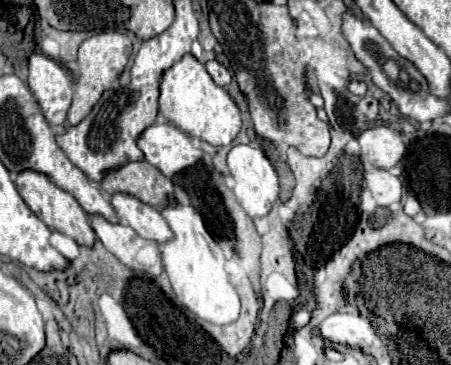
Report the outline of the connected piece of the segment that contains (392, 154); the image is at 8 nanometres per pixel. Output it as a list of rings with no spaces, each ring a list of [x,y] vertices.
[[[386,125],[366,129],[358,137],[358,143],[362,147],[362,157],[380,169],[392,169],[406,153],[402,137]]]

